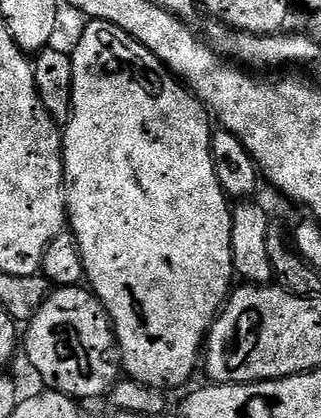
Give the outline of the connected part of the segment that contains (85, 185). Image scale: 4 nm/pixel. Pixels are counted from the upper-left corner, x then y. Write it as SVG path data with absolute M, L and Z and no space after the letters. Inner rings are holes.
M99 20L89 21L84 30L84 36L80 39L80 44L76 46L72 55L72 94L71 94L71 112L70 119L64 124L64 131L62 132L62 169L64 170L64 178L62 185L66 187L66 214L68 217L69 231L74 233L76 242L80 246L80 258L84 262L84 270L86 271L84 280L91 292L97 296L99 302L106 308L107 314L110 316L110 321L114 327L114 339L116 347L120 353L120 364L124 369L125 375L132 380L138 380L142 384L147 384L150 388L160 388L163 390L171 390L177 384L182 384L194 372L194 367L199 367L200 357L204 352L204 345L206 337L209 333L210 327L213 326L214 321L218 319L231 291L232 285L236 280L236 273L234 271L234 263L232 262L232 222L234 217L232 215L232 204L225 192L223 192L220 182L216 178L216 170L214 169L214 159L210 153L210 142L212 139L212 117L207 112L206 107L195 98L193 92L174 75L170 69L165 68L154 55L148 51L140 42L136 42L128 34L124 34L116 26L112 26L112 22L100 22Z

